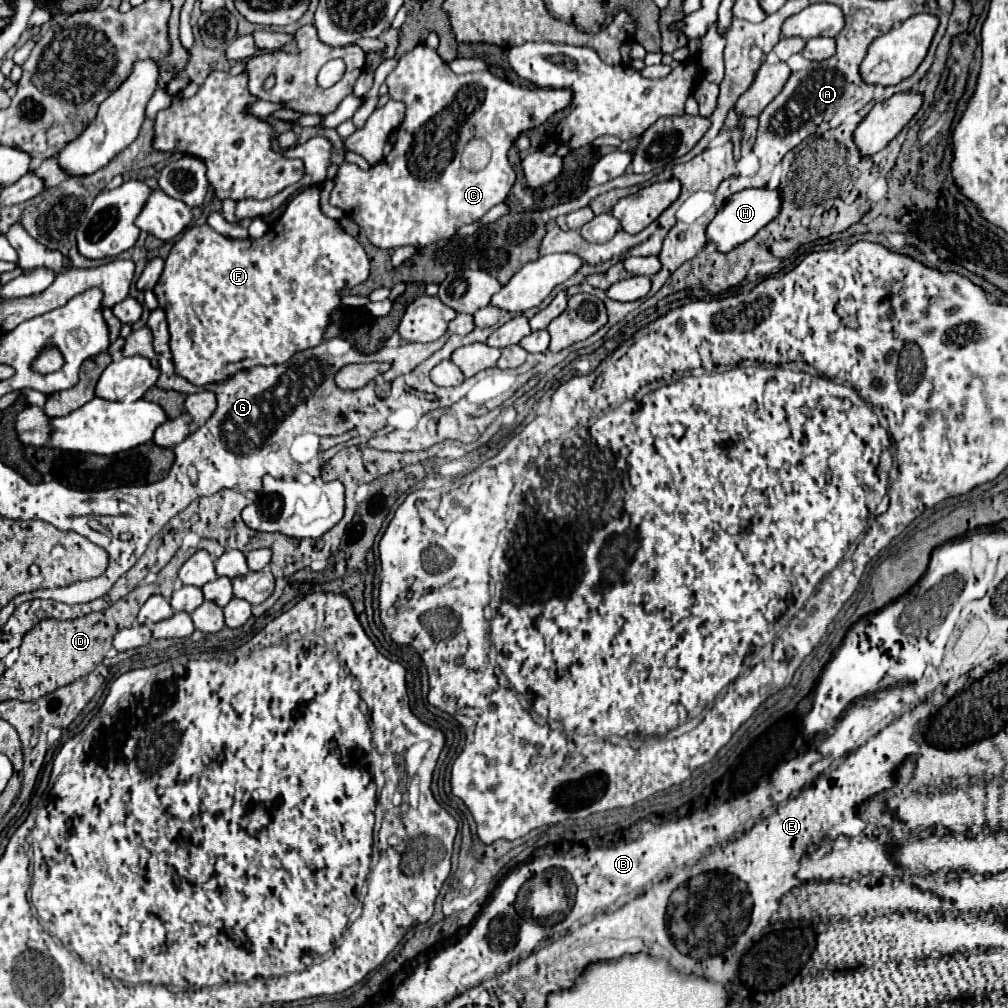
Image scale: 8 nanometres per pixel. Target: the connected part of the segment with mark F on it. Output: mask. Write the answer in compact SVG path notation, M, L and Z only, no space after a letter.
M308 187L308 189L302 189L300 193L296 193L290 199L290 203L286 205L286 211L282 213L282 217L278 219L280 221L280 231L276 231L276 227L272 227L262 239L252 239L252 237L248 237L248 239L230 239L230 237L224 237L218 231L214 231L210 225L194 225L188 231L184 231L182 237L172 245L170 255L166 257L162 277L154 287L154 293L156 293L158 301L160 301L160 307L166 311L166 317L168 317L170 351L172 351L172 359L174 359L174 365L176 365L176 373L180 377L184 377L190 383L202 387L204 383L214 383L214 381L226 379L234 371L234 367L238 363L246 365L244 361L248 361L248 367L254 367L254 365L280 365L280 363L286 363L294 353L316 347L322 341L322 335L324 335L324 329L328 325L330 313L336 309L336 297L342 291L346 291L350 287L356 287L356 285L360 285L360 283L364 283L368 279L370 261L368 261L368 255L362 249L362 245L352 235L348 235L338 225L338 221L332 221L332 219L324 217L324 213L320 213L318 199L320 199L320 189L318 187Z

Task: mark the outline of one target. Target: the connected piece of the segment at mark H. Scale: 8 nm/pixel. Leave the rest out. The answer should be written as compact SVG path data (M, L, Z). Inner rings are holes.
M744 189L740 193L730 195L730 199L724 203L722 209L718 209L716 217L708 225L708 243L716 243L718 251L730 251L736 245L748 241L754 237L764 225L768 225L772 219L778 217L782 205L782 191L780 189Z

